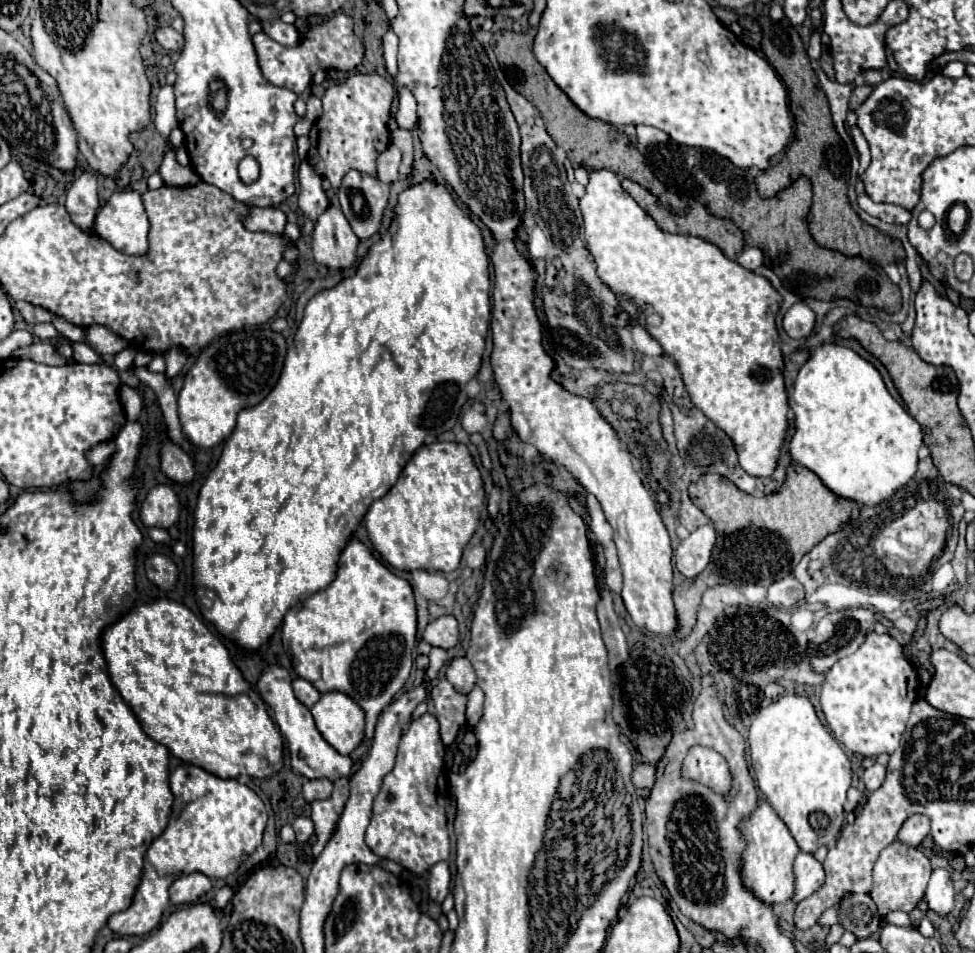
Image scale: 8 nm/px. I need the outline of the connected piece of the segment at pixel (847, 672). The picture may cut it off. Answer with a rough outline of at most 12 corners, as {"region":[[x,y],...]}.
{"region":[[891,635],[827,671],[819,701],[839,743],[899,747],[919,684]]}

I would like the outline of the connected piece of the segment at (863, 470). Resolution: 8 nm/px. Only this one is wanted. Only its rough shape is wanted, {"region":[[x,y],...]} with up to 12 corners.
{"region":[[837,343],[799,369],[791,459],[875,507],[921,425]]}

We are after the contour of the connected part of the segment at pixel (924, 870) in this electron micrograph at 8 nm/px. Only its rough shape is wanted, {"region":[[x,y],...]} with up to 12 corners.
{"region":[[901,841],[885,847],[869,893],[879,915],[911,913],[931,863]]}

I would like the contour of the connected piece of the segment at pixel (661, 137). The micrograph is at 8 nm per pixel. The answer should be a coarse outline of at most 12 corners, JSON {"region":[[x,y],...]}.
{"region":[[637,127],[637,149],[667,143],[669,135],[655,127]]}

